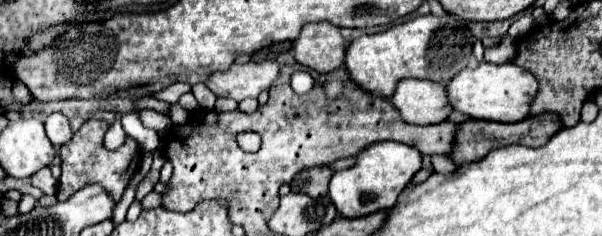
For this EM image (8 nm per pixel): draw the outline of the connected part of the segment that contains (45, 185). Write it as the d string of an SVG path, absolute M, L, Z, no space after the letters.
M39 169L33 177L31 177L31 185L39 187L45 195L55 195L57 193L57 181L53 179L49 169Z

